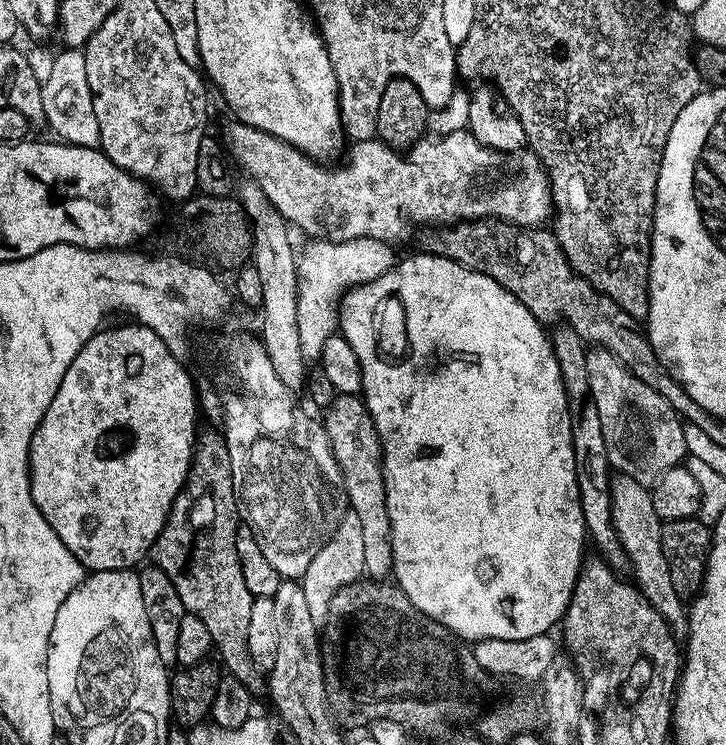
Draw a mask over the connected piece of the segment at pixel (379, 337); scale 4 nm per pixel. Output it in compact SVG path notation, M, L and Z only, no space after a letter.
M419 254L420 256L408 256L395 265L393 271L382 274L365 284L358 284L345 294L340 302L338 313L338 328L344 336L346 342L356 351L361 366L362 378L362 399L364 405L370 410L374 418L374 426L378 430L380 445L384 451L384 481L386 482L386 510L390 510L390 526L392 527L392 545L394 546L394 562L392 571L394 580L398 587L430 618L437 620L442 626L449 628L457 638L465 642L475 642L478 640L521 640L522 638L534 638L551 633L552 627L559 625L564 618L564 612L568 609L570 598L574 594L576 580L580 576L580 570L585 563L584 544L586 548L586 529L582 518L582 502L580 501L580 491L578 490L578 478L576 477L576 463L574 462L574 448L572 447L572 435L570 434L570 410L566 402L566 390L562 386L562 378L559 376L558 358L554 358L554 350L549 333L545 325L514 298L494 278L486 274L478 274L458 262L454 262L445 256L433 256L431 254Z

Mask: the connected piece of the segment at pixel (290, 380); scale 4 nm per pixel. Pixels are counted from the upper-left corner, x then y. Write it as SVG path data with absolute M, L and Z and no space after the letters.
M244 182L238 193L240 205L252 225L252 254L258 275L262 278L262 302L260 308L264 312L264 334L262 341L270 363L274 366L274 374L290 391L299 393L305 387L306 377L310 371L309 361L302 354L302 338L298 330L298 278L296 277L297 249L292 249L292 240L288 237L290 225L278 214L278 210L262 194L260 187L251 182Z

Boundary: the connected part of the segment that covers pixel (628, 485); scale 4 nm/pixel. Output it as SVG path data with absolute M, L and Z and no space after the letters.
M622 474L613 477L610 490L612 521L619 541L626 550L636 587L651 602L652 608L662 614L673 636L678 640L685 639L689 630L688 610L670 583L670 566L667 565L666 556L662 551L663 521L655 513L651 491L645 485Z

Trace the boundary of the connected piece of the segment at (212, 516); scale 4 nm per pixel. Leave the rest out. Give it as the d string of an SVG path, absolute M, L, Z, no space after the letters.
M219 431L199 433L196 451L192 458L192 468L188 471L188 481L183 490L176 495L176 501L168 515L168 522L158 534L154 545L155 567L160 568L174 582L174 590L178 590L178 598L182 598L182 606L189 616L202 618L206 622L206 630L210 630L210 638L215 651L220 651L224 659L223 667L237 678L248 678L254 669L254 661L250 651L252 634L252 596L247 589L240 565L236 534L238 527L238 509L234 494L234 478L230 470L230 454L228 442Z

